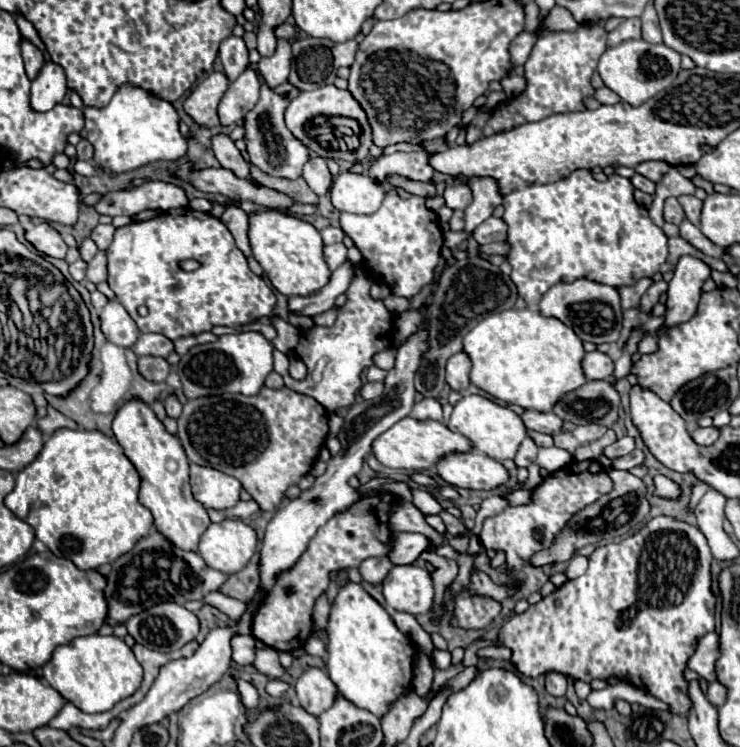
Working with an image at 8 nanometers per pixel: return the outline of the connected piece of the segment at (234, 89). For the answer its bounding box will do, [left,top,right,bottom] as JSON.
[219,68,261,124]

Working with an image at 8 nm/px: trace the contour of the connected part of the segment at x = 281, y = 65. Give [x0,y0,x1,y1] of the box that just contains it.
[257,40,291,86]

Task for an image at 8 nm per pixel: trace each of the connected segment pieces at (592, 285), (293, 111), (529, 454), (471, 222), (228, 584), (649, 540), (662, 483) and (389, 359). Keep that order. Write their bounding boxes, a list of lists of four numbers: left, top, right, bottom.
[[539,278,621,344],[285,86,373,164],[515,436,537,466],[465,176,503,232],[219,552,261,602],[499,516,717,716],[653,474,683,500],[375,348,397,370]]

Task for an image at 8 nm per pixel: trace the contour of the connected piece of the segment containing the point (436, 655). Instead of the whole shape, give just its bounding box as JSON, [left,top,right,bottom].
[431,650,451,670]

